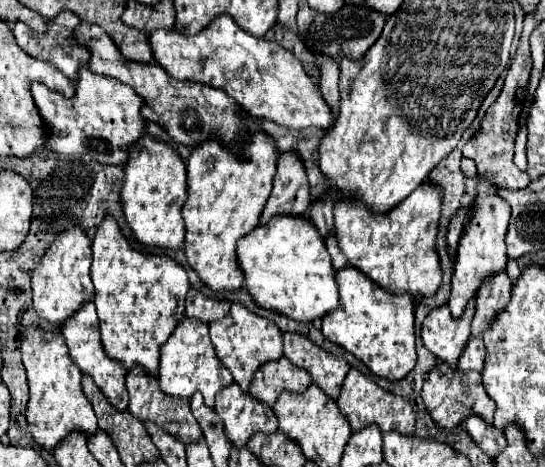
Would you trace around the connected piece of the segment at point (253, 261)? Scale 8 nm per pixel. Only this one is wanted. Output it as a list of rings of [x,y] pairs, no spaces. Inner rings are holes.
[[[273,217],[267,225],[255,227],[251,233],[237,241],[237,259],[245,273],[245,289],[255,303],[265,309],[279,311],[297,321],[313,321],[327,315],[339,303],[339,287],[335,281],[335,269],[325,247],[325,239],[307,217]]]

